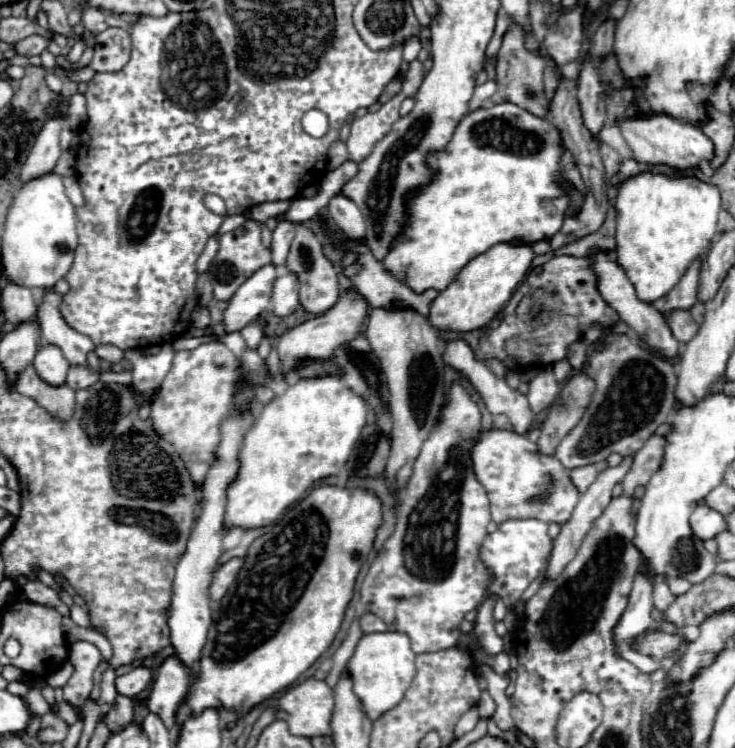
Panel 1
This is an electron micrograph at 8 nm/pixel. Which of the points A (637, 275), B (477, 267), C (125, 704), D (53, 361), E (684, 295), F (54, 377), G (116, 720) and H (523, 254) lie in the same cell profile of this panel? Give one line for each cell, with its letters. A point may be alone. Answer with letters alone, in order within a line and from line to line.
A
B H
C G
D F
E

